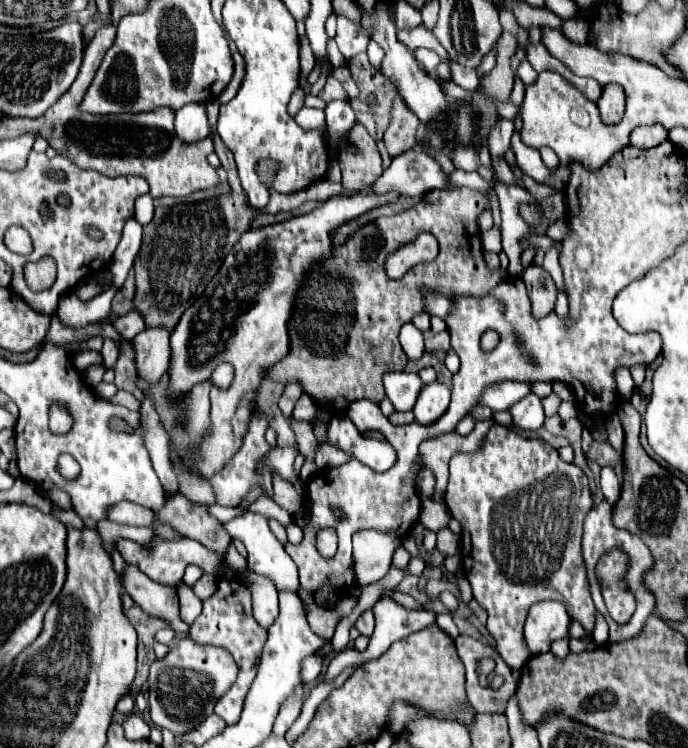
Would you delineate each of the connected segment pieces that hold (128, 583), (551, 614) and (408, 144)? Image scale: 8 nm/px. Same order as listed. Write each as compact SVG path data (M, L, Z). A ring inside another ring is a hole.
M126 565L120 581L126 587L128 595L134 599L134 603L146 613L166 619L174 631L188 631L188 625L180 619L178 613L178 597L174 587L154 583L136 565Z
M558 601L536 603L526 619L526 643L532 653L546 653L558 637L568 637L570 617Z
M398 95L394 101L394 111L392 111L392 123L384 133L384 143L388 149L390 157L396 157L408 149L412 149L417 142L421 142L427 133L426 125L418 123L418 119L414 119L414 113L410 109L406 109L406 103L402 103L402 97ZM416 127L422 128L416 136Z

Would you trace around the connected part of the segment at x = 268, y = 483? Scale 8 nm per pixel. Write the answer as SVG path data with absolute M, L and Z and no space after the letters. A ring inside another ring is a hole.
M252 415L250 423L248 423L248 429L244 433L244 443L242 447L224 463L224 467L214 473L208 483L212 485L212 491L216 495L216 503L222 505L222 507L238 507L244 497L254 489L254 487L262 487L266 497L272 497L272 477L270 477L270 469L262 463L266 453L272 449L266 439L264 439L264 433L268 429L268 421L262 419L262 415Z

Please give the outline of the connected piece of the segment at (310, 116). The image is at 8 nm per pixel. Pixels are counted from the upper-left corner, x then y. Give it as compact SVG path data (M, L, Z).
M304 107L296 117L296 123L302 127L302 129L326 129L326 121L324 121L324 111L322 109L308 109Z

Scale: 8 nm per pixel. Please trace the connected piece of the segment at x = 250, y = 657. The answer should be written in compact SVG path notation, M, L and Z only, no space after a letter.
M218 581L218 591L214 597L204 601L202 615L190 625L190 637L198 643L208 643L208 645L220 645L226 647L236 665L238 665L238 679L230 687L230 691L216 703L216 713L226 721L226 723L238 723L240 713L242 713L242 703L244 697L250 689L250 683L256 677L258 669L258 659L262 653L262 647L266 643L266 629L262 629L256 619L252 617L252 601L250 601L250 591L240 583L230 583L230 581Z

